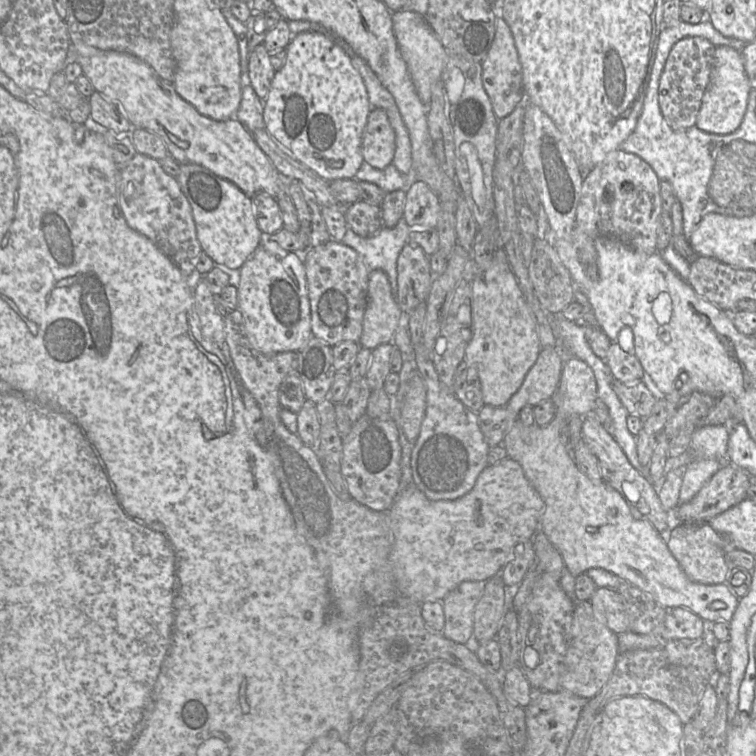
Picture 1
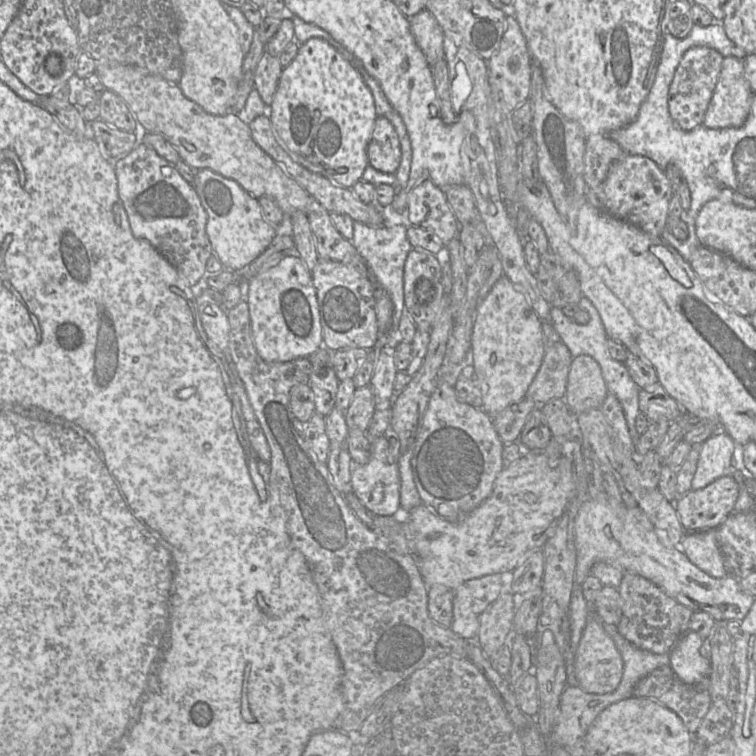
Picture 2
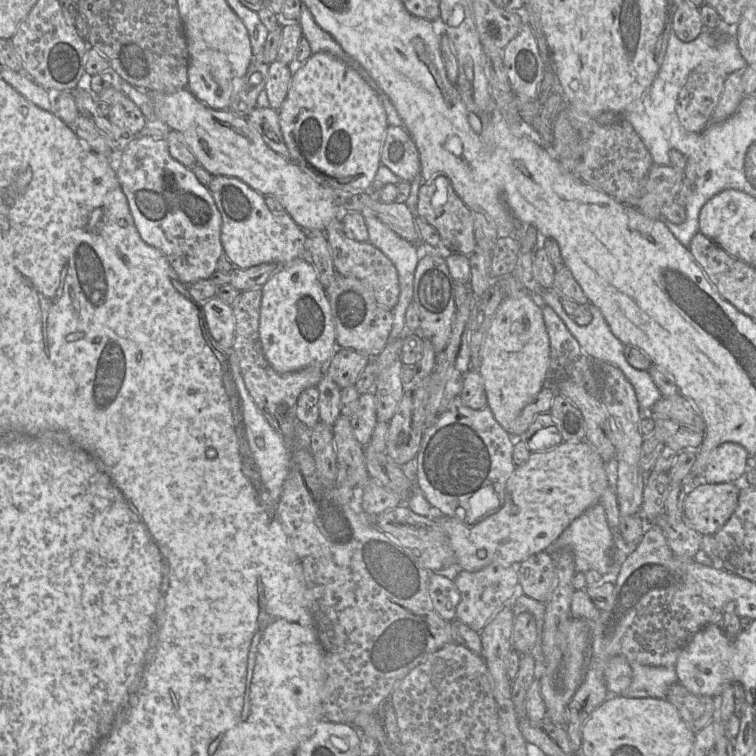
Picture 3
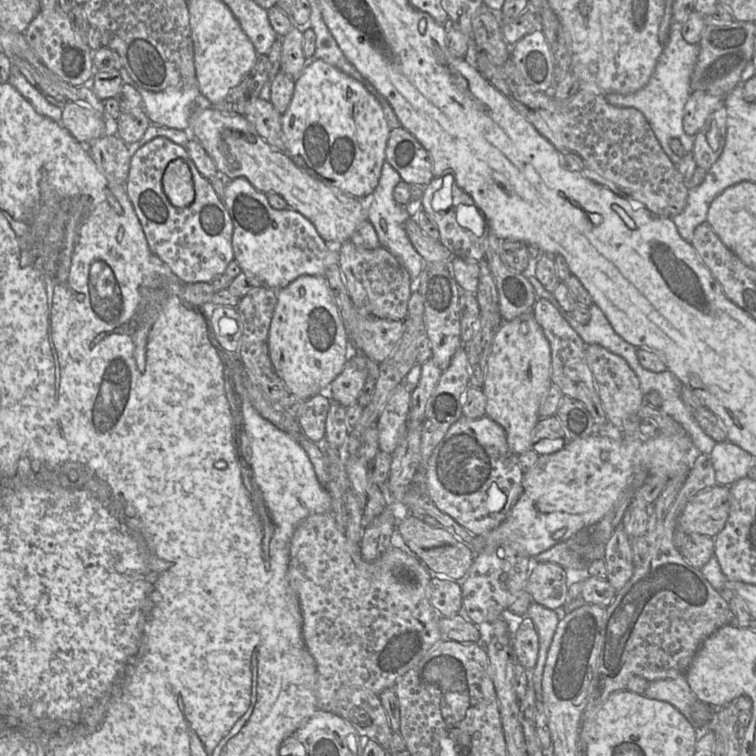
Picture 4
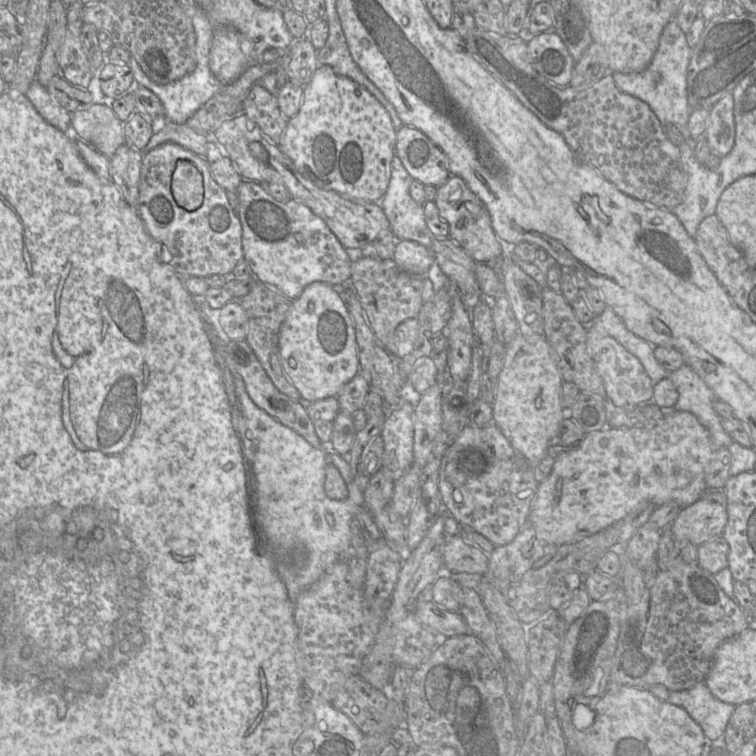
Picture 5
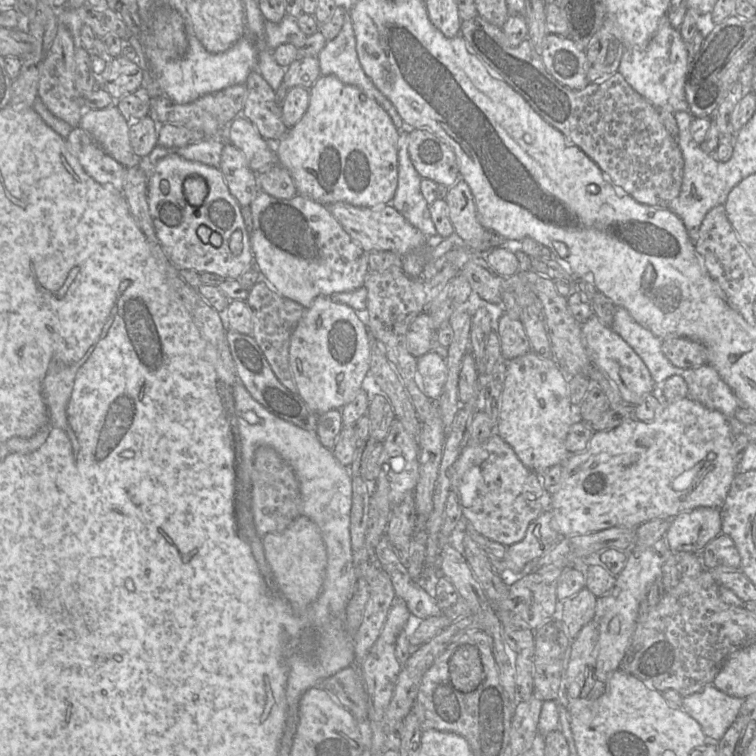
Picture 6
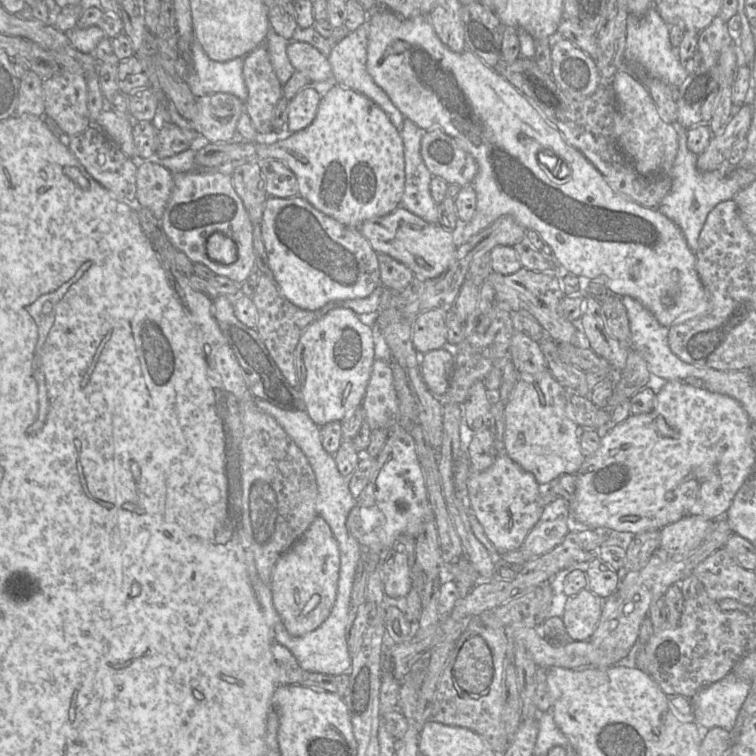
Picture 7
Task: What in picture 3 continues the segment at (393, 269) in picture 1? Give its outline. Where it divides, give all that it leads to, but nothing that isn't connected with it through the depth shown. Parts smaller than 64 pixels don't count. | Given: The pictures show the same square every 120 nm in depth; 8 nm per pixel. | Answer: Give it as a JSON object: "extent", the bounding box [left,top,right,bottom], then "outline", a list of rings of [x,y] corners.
{"extent":[361,208,422,342],"outline":[[[364,208],[361,212],[365,218],[365,223],[368,229],[369,239],[368,242],[378,248],[384,253],[389,260],[394,264],[398,273],[400,294],[398,302],[391,310],[393,316],[392,330],[389,335],[389,342],[394,339],[402,338],[406,333],[405,316],[409,304],[413,301],[413,281],[416,267],[418,265],[420,256],[422,254],[422,246],[419,244],[408,242],[400,237],[377,217],[374,216],[372,211],[368,208]]]}

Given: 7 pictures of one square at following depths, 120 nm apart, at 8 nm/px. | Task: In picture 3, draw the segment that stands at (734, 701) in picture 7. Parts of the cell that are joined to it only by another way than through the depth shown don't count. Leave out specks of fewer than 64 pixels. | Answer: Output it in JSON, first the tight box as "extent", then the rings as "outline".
{"extent":[608,663,679,699],"outline":[[[629,663],[633,671],[631,685],[621,694],[609,694],[608,699],[617,695],[627,698],[654,697],[666,699],[669,687],[679,682],[675,667]]]}

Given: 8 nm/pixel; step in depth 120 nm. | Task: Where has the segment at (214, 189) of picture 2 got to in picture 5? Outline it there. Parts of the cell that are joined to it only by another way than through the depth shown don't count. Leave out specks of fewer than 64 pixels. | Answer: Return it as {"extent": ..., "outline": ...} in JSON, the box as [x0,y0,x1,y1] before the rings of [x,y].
{"extent":[236,180,362,301],"outline":[[[243,180],[236,193],[244,260],[257,281],[280,291],[292,301],[313,282],[324,282],[342,290],[347,287],[352,261],[362,257],[360,250],[347,250],[325,221],[306,205],[294,199],[280,202],[258,182]]]}

